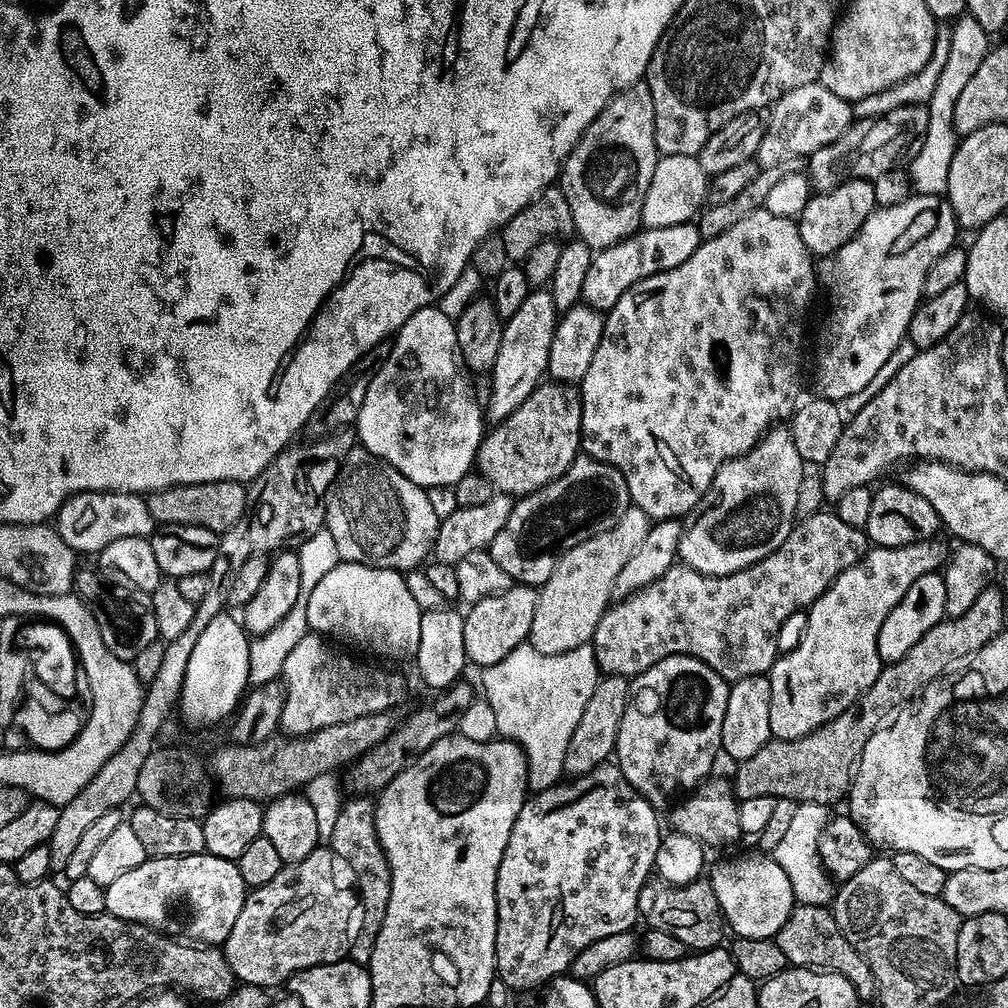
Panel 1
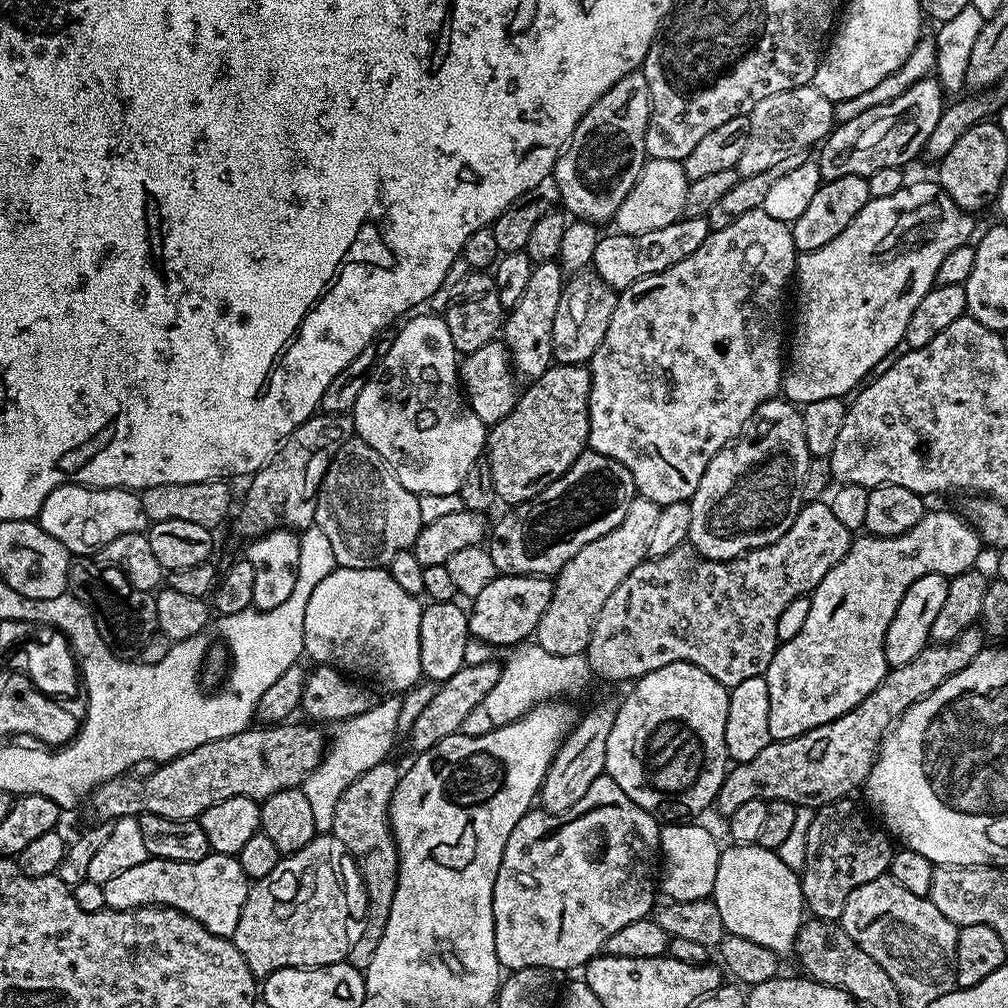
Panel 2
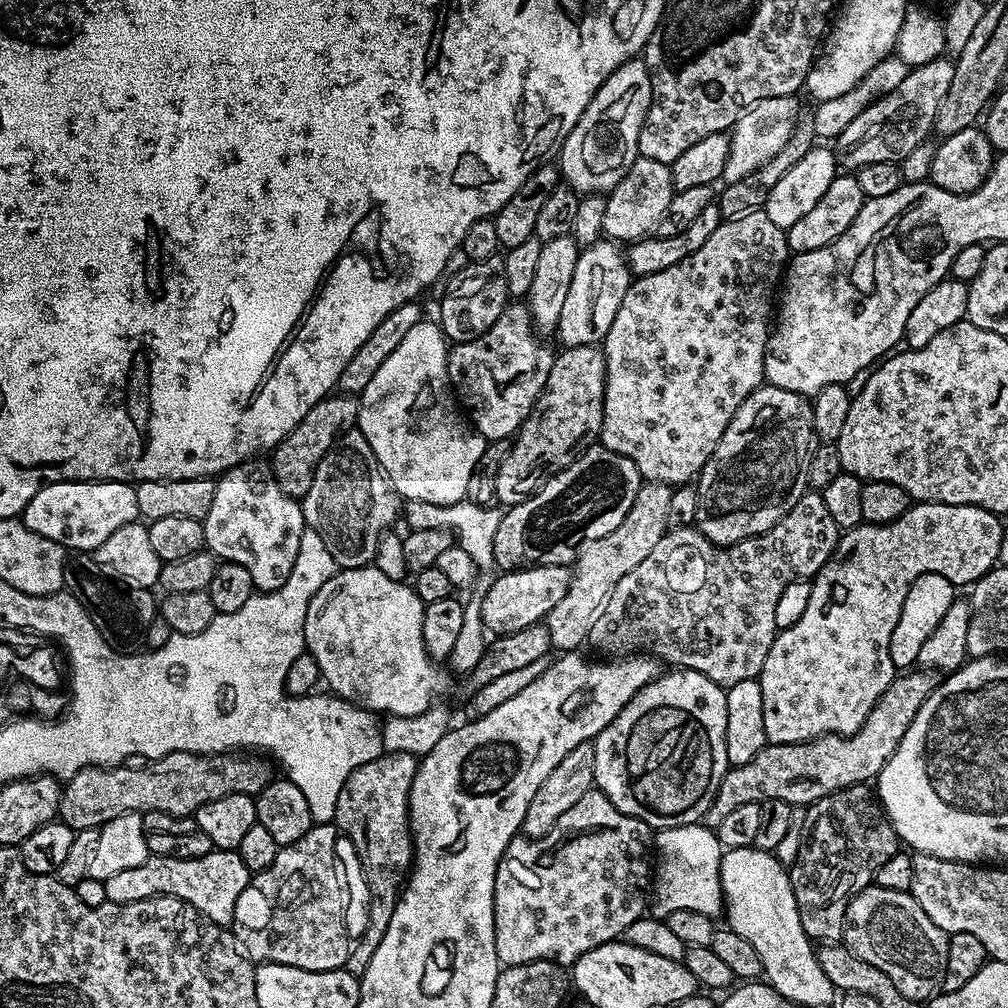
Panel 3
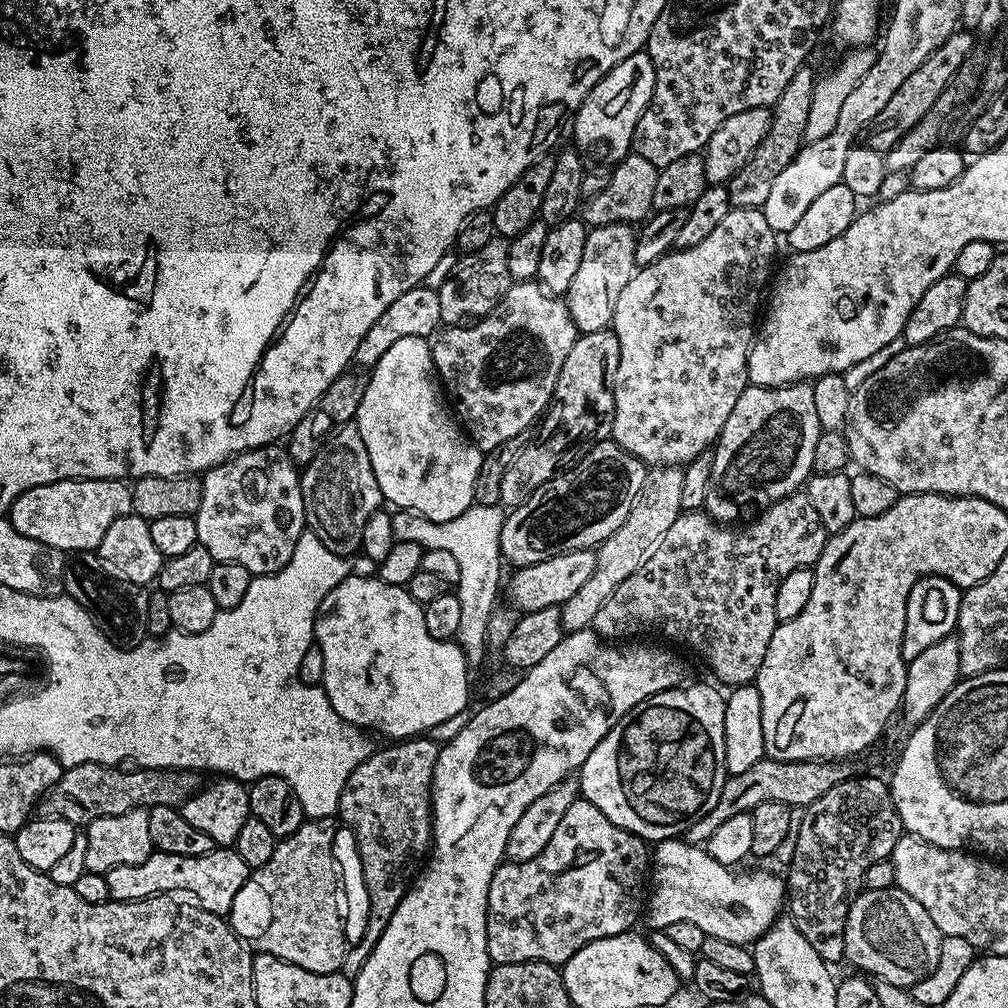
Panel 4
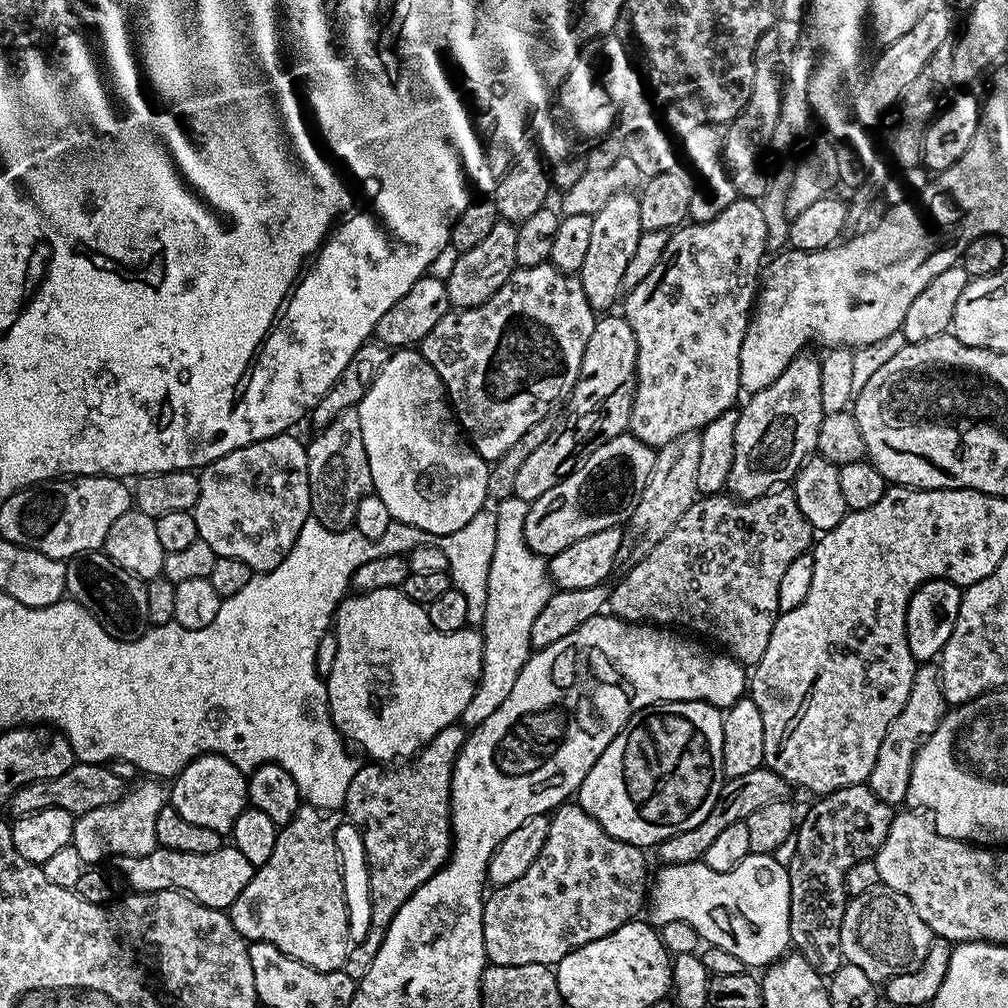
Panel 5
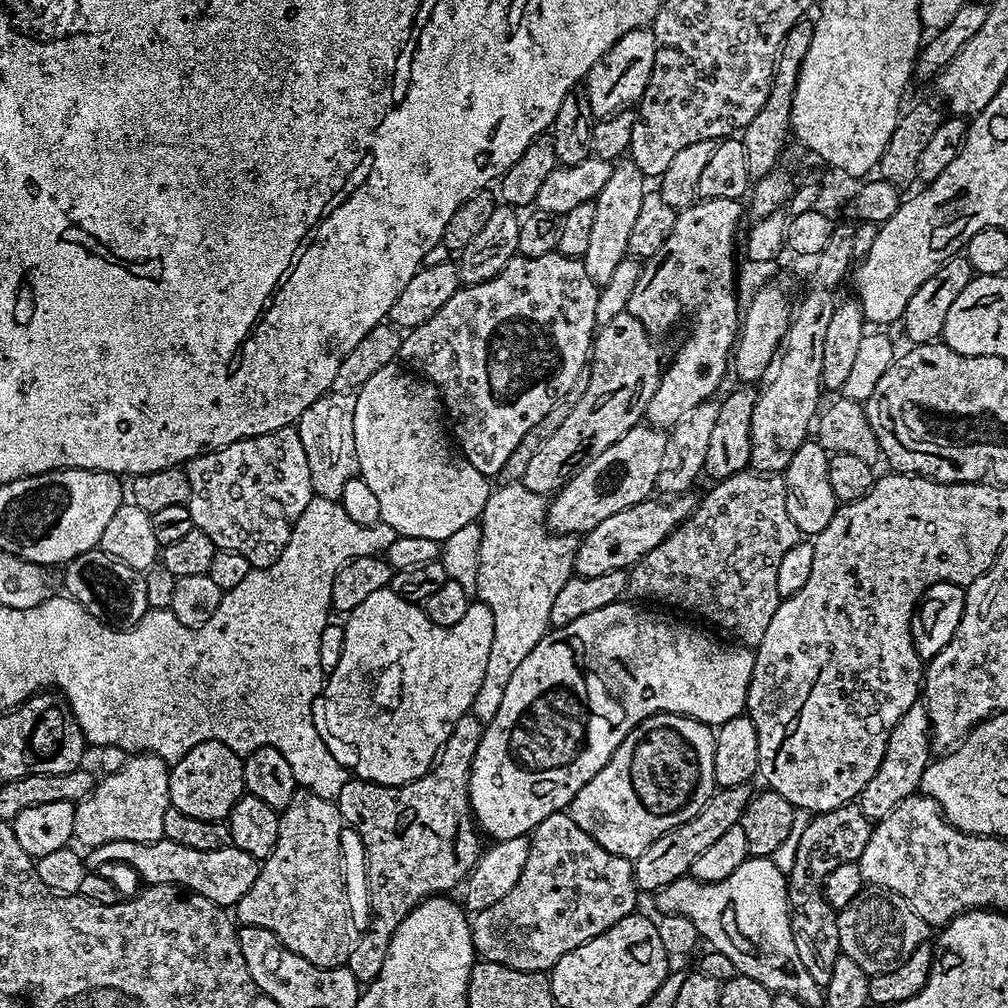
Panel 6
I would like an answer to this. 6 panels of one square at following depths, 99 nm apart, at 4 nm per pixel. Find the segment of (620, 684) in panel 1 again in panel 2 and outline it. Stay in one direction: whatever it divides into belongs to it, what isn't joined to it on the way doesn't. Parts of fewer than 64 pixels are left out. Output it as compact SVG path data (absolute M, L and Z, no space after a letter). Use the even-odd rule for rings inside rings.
M615 699L608 700L573 723L572 731L560 743L556 757L544 775L544 785L538 793L539 803L544 803L541 804L543 811L558 813L570 810L570 806L574 806L574 802L578 802L578 798L582 798L582 794L590 790L590 782L605 775L606 741L610 739L610 729L614 726L617 707Z

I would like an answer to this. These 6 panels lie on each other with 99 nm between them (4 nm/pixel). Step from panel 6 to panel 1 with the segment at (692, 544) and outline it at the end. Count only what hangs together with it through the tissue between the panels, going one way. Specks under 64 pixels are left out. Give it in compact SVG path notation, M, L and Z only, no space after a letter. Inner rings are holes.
M821 510L814 513L813 516L797 519L786 538L786 542L782 542L782 546L778 546L778 550L766 554L766 558L762 558L758 562L751 564L749 568L743 568L734 574L704 576L700 572L695 572L692 568L686 567L685 564L677 562L673 564L670 570L666 570L666 574L662 574L662 578L650 582L645 588L639 588L637 592L632 592L628 596L617 599L615 603L604 611L590 641L594 650L596 664L600 667L603 675L634 678L639 672L650 670L650 666L654 666L659 660L667 656L693 656L702 662L706 662L706 666L710 666L721 678L729 682L741 680L742 678L750 678L751 676L765 675L771 672L772 663L775 662L778 655L776 643L778 642L778 630L782 626L782 622L786 622L786 618L790 618L790 614L811 608L812 603L831 586L834 578L838 578L838 574L842 574L847 568L858 563L868 553L869 547L870 541L865 529L855 528L848 525L847 522L842 522L842 518L838 518L835 511Z

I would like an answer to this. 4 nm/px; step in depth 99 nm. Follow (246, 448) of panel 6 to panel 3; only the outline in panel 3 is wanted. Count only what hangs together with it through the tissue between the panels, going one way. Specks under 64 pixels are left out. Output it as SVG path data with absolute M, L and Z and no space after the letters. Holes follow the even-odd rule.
M264 458L243 460L238 466L220 473L216 480L214 503L210 505L210 514L206 514L202 523L205 545L214 550L221 561L229 560L238 566L246 566L246 570L250 570L250 578L254 578L257 593L278 590L286 578L290 578L290 570L294 570L298 546L302 546L302 534L306 527L301 501L284 493L274 478L271 463Z

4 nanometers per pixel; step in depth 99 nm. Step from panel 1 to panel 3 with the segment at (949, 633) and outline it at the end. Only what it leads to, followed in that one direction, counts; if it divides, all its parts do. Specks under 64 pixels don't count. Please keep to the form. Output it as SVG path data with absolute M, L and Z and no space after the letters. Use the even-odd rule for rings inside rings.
M927 670L905 671L890 682L886 694L882 694L882 698L878 698L874 710L870 710L866 722L862 722L862 726L854 734L819 736L808 740L805 744L765 744L762 750L758 750L758 754L754 754L754 758L750 758L750 762L729 767L714 794L714 802L710 802L710 810L704 815L703 823L714 830L718 826L718 822L722 822L722 818L726 818L726 814L732 813L737 806L743 804L759 804L761 800L781 800L793 806L807 806L843 788L875 781L882 766L886 766L886 762L894 754L894 750L898 750L898 742L902 742L902 734L906 734L906 730L910 730L910 722L914 722L914 714L918 714L918 710L922 710L922 702L926 702L926 698L930 698L937 683L937 673Z

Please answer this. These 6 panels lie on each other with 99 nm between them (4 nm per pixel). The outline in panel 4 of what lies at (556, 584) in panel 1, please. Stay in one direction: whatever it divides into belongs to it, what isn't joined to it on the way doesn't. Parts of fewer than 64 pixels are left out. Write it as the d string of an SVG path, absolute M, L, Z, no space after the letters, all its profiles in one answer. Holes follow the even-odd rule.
M652 466L648 468L646 478L642 482L642 490L638 490L638 498L634 498L634 506L630 514L626 514L626 522L610 534L595 549L596 565L594 574L578 589L574 598L570 598L560 608L560 621L564 623L565 633L582 632L591 625L594 614L602 610L602 602L638 570L662 546L662 538L670 531L670 526L684 511L682 506L682 484L684 469L680 466Z

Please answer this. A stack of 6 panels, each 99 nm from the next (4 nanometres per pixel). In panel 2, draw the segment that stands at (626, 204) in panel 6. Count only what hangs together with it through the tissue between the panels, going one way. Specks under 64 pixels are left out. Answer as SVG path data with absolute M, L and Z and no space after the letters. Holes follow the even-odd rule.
M594 270L578 272L565 283L558 311L554 313L552 358L555 363L587 365L591 361L594 350L606 338L610 318L614 318L617 295L617 289L611 288Z

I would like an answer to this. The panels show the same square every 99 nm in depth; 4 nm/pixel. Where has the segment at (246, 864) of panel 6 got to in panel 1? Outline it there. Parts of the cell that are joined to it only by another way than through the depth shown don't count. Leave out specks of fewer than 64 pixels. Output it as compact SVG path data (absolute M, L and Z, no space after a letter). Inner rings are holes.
M206 851L182 858L153 856L144 860L142 866L134 866L134 870L129 870L127 874L121 874L115 882L110 882L110 886L104 889L104 911L109 916L144 924L155 932L163 932L166 936L183 938L201 946L220 946L230 934L230 930L234 930L238 914L242 914L245 895L246 886L242 882L242 874L238 874L235 860L218 858Z

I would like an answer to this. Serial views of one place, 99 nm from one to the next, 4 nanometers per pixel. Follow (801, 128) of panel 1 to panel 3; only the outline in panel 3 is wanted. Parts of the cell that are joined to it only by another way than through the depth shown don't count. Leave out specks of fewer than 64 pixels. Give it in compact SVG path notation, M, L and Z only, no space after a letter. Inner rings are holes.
M775 96L774 98L762 98L756 104L749 106L745 112L737 118L730 129L728 141L730 142L730 154L726 154L726 164L720 175L724 184L733 184L746 174L754 174L758 166L770 162L786 142L790 142L792 132L796 129L800 112L799 99L796 96Z

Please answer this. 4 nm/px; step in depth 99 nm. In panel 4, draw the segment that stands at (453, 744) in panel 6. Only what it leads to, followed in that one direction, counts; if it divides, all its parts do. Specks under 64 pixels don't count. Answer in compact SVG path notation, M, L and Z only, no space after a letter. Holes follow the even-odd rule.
M421 734L415 738L401 740L399 742L389 743L389 748L377 747L370 758L366 758L366 762L362 762L362 766L358 766L358 770L354 770L354 774L350 774L350 778L346 782L346 786L342 790L342 798L340 799L339 819L348 823L350 831L356 835L356 848L360 851L360 876L364 879L364 892L368 895L368 921L364 924L364 933L360 936L360 941L353 943L348 949L346 958L344 959L344 967L342 969L345 976L355 978L360 973L362 966L366 962L366 958L374 950L374 946L378 946L378 938L382 938L382 934L386 930L386 926L390 922L390 918L394 918L394 910L398 910L398 906L402 902L402 898L408 893L409 887L413 880L416 879L421 871L422 865L425 863L426 857L429 855L432 847L432 775L434 774L434 766L438 762L438 754L441 745L435 744L434 741L428 740L427 735Z

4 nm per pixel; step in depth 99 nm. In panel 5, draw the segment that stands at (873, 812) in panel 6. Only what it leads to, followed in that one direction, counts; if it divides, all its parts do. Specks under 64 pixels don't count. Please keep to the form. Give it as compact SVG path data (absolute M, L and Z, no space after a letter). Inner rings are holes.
M932 662L921 663L910 686L910 698L906 698L906 706L898 710L898 718L890 722L890 730L886 730L882 737L882 743L878 746L878 758L874 758L874 770L870 770L866 781L868 788L874 790L874 794L882 803L900 806L907 801L910 770L914 770L914 758L920 747L928 741L930 734L934 734L945 711L946 701L939 667Z

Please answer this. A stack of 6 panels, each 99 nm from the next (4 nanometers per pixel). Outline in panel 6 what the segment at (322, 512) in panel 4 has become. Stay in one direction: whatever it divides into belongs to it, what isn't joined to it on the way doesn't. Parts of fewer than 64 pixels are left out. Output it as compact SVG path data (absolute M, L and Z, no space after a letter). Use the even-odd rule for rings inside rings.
M327 391L318 397L298 421L302 438L302 450L306 450L306 462L310 462L312 491L327 500L339 501L346 482L357 479L360 467L354 450L354 406L352 392Z

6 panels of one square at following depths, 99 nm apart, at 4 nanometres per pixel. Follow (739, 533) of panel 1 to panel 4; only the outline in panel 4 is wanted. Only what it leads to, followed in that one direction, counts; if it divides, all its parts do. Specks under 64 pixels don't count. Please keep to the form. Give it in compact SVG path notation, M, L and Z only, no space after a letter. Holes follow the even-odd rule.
M809 383L789 384L781 388L756 385L745 387L729 417L726 418L726 423L722 426L719 438L713 447L710 486L706 490L703 511L712 519L732 526L737 522L747 522L759 516L774 502L803 489L808 477L813 475L814 449L820 433L814 394Z

